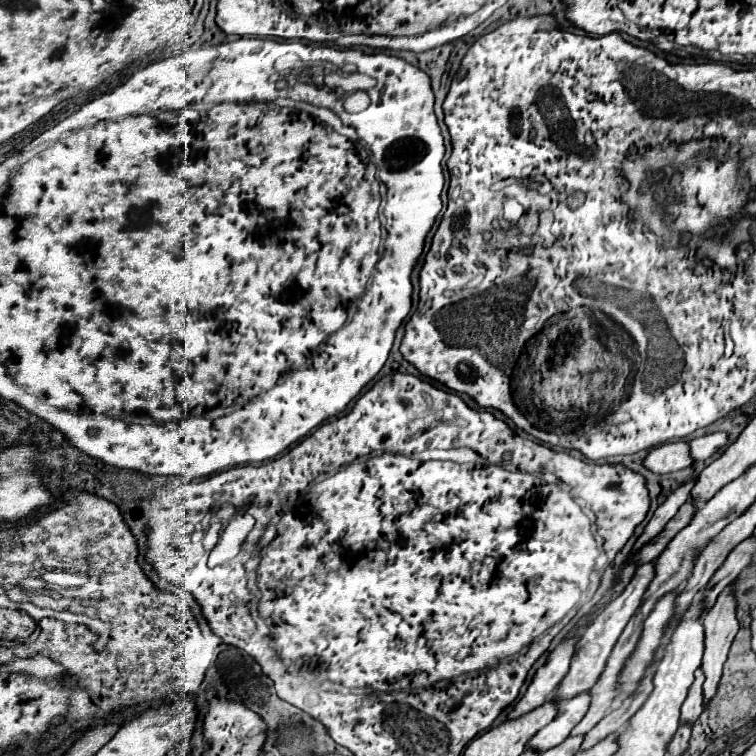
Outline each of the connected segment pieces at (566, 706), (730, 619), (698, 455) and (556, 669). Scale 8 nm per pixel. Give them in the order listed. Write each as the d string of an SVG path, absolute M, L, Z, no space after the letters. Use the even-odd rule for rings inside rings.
M587 692L575 696L575 700L565 700L557 706L557 716L553 722L549 722L543 730L539 730L527 744L527 748L535 752L545 752L557 744L561 744L571 730L579 724L583 718L583 712L587 712Z
M727 586L715 600L715 604L703 614L703 626L705 626L705 654L703 654L703 704L709 704L709 700L715 696L721 670L729 654L729 646L739 632L739 620L735 616L737 598L733 586Z
M725 432L707 434L707 436L701 436L701 438L693 438L689 442L689 454L691 454L693 460L707 460L709 456L713 456L725 444L727 444Z
M563 640L549 654L543 668L537 670L537 674L535 674L533 682L529 684L525 696L515 704L513 712L509 712L507 718L519 718L519 716L531 712L531 708L545 704L549 700L549 696L555 692L555 688L559 686L559 682L563 680L563 676L567 674L573 652L575 652L575 640Z

